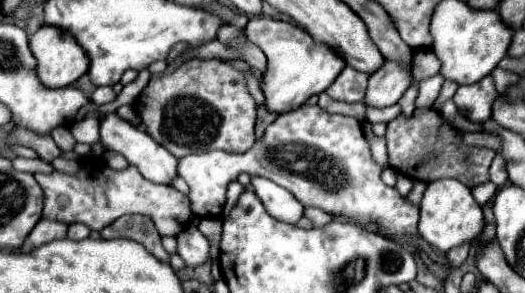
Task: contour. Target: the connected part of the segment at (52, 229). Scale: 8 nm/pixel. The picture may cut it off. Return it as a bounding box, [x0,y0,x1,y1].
[21,218,69,252]

